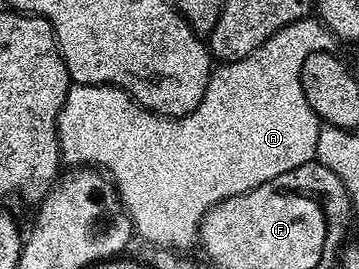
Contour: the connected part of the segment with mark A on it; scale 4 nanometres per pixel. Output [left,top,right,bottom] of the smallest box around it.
[59,16,337,245]

